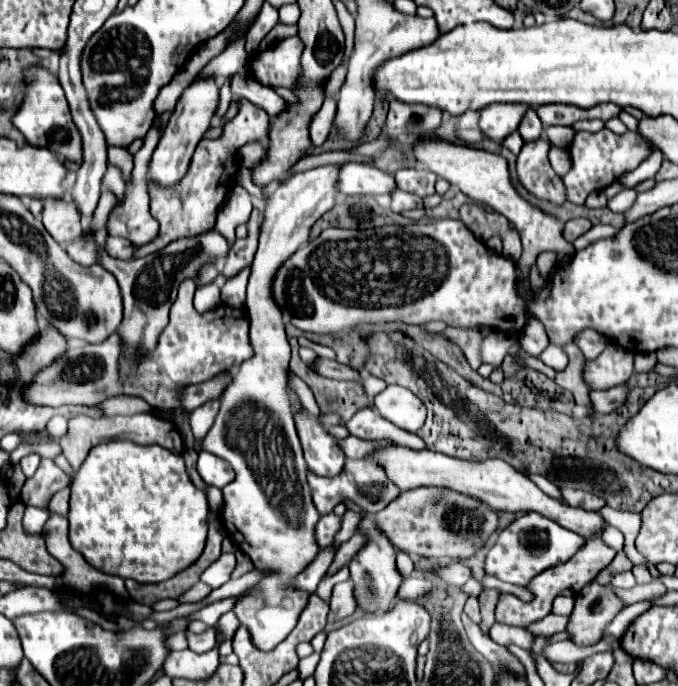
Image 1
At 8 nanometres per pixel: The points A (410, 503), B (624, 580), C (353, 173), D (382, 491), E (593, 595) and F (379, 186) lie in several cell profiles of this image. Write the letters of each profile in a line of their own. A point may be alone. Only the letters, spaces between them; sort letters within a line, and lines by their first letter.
A
B
C F
D
E

